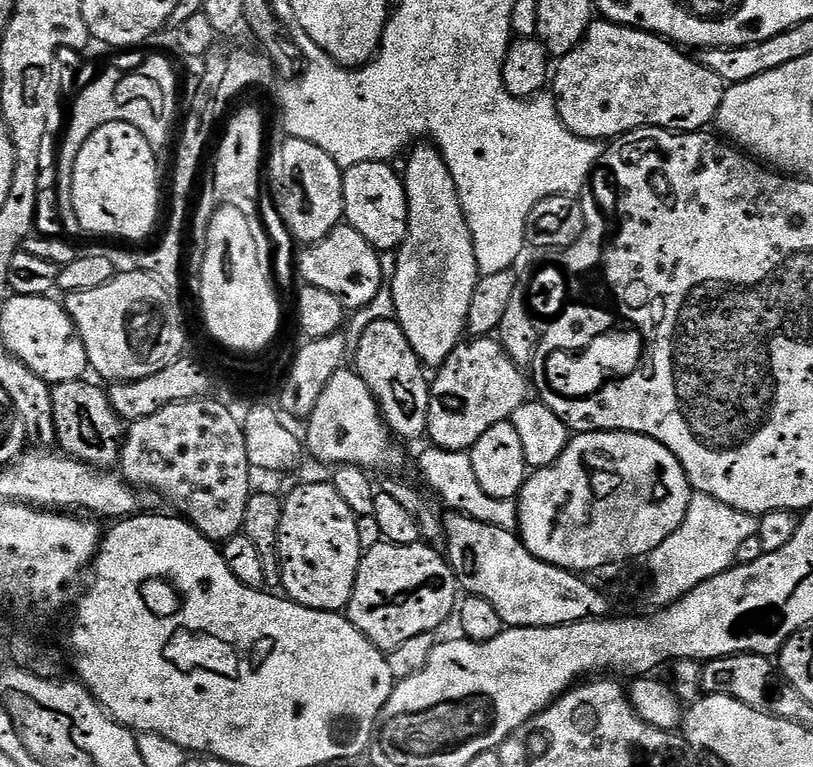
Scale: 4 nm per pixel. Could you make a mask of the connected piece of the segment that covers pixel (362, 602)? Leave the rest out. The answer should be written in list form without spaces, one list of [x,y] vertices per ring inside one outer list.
[[[382,542],[363,553],[346,609],[351,622],[372,645],[387,654],[423,632],[435,633],[458,608],[452,568],[427,542],[398,546]]]

